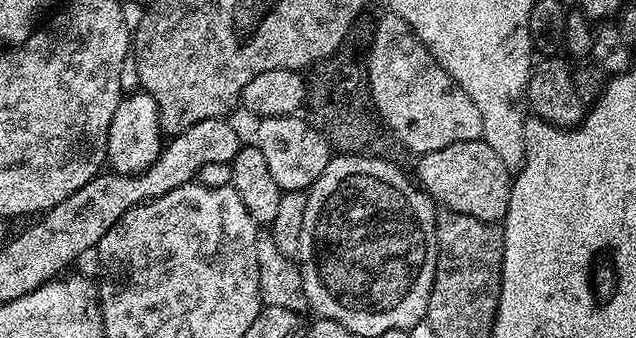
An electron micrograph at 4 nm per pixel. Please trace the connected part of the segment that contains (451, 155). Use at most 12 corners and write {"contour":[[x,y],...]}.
{"contour":[[482,139],[417,161],[433,202],[503,222],[513,174]]}

